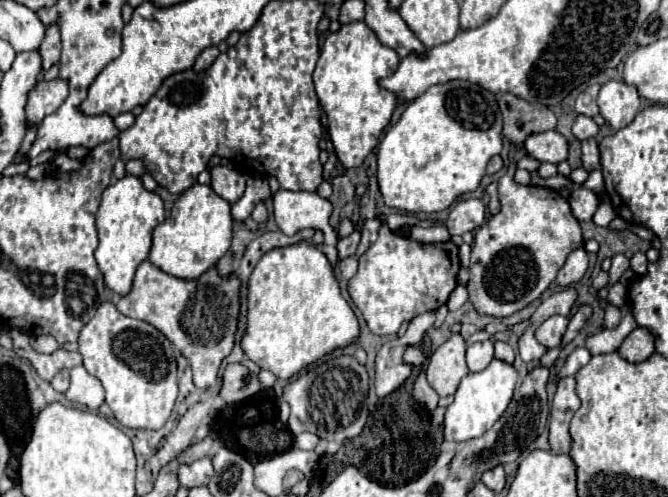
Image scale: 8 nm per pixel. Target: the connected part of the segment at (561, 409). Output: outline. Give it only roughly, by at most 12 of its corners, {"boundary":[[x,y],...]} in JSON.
{"boundary":[[575,377],[557,385],[549,415],[553,455],[571,451],[569,423],[579,409]]}

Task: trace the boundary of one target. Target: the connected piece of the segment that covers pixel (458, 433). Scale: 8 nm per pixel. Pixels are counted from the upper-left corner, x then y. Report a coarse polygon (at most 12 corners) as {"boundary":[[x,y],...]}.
{"boundary":[[517,371],[469,373],[445,411],[447,441],[483,435],[505,413]]}

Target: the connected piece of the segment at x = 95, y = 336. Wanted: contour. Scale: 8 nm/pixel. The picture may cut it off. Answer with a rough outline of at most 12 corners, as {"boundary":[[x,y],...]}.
{"boundary":[[111,301],[79,333],[123,427],[157,431],[177,399],[169,339]]}

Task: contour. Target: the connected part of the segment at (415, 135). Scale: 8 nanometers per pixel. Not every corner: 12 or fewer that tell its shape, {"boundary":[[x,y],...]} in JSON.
{"boundary":[[429,87],[377,147],[379,191],[439,213],[501,153],[491,91]]}

